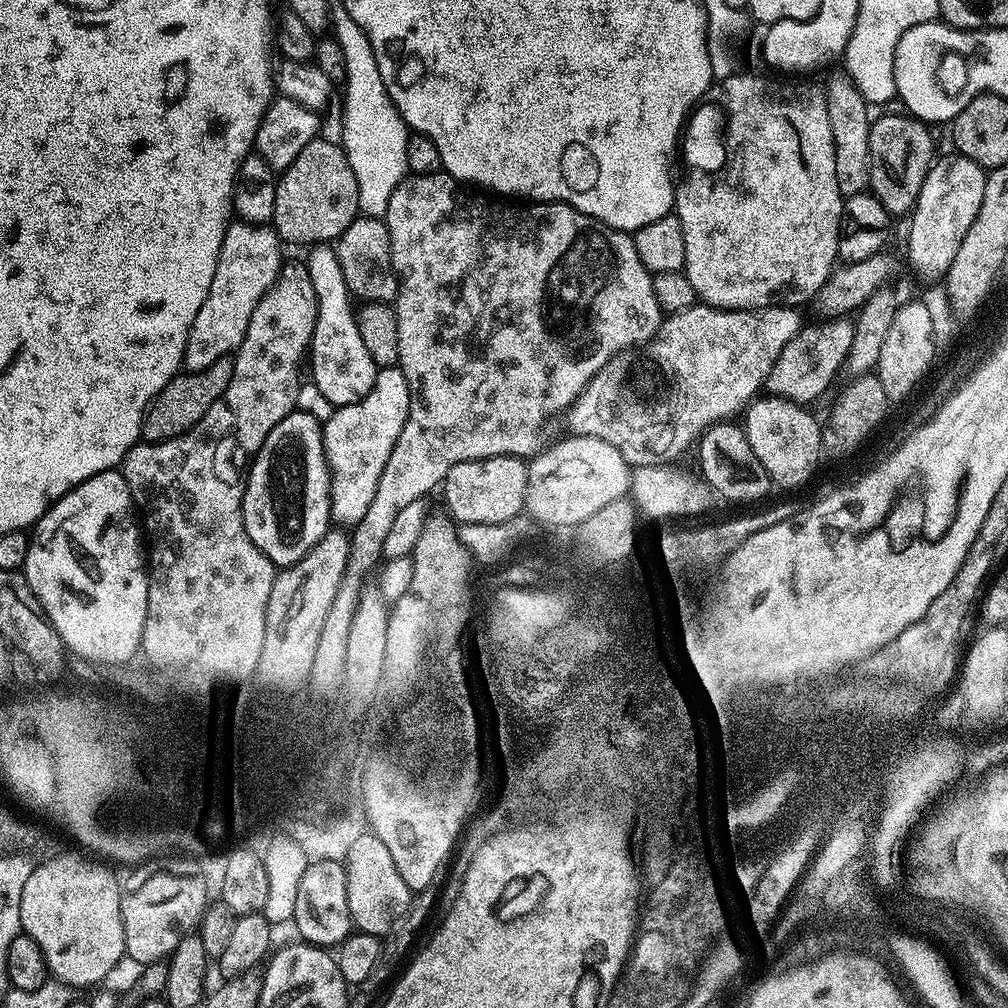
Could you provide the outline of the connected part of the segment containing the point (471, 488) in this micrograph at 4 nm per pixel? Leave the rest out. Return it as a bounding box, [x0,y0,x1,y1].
[442,456,528,525]

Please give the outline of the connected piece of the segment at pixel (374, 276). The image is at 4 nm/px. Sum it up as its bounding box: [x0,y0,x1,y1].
[334,214,398,304]

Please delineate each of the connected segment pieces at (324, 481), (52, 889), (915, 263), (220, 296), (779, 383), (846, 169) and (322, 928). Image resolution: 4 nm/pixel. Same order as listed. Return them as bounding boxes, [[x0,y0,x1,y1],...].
[[242,410,332,569],[20,851,126,988],[908,154,988,283],[183,222,282,371],[764,318,855,405],[826,70,872,198],[291,861,354,950]]

